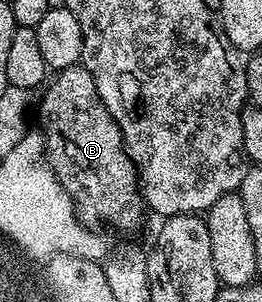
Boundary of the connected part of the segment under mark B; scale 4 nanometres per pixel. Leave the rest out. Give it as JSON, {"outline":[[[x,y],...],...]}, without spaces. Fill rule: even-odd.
{"outline":[[[81,65],[57,72],[44,90],[37,118],[46,139],[46,162],[59,185],[70,194],[79,216],[91,215],[118,231],[132,230],[144,212],[138,171],[128,157],[118,122],[108,113],[96,89],[92,73]]]}

